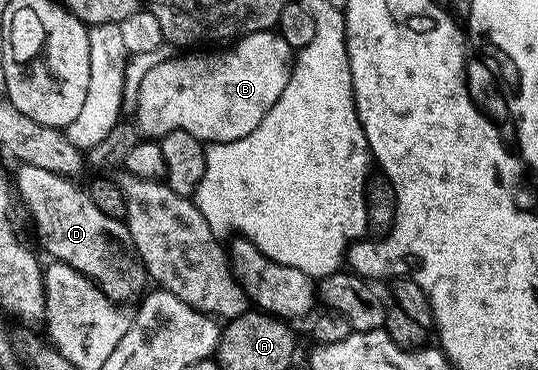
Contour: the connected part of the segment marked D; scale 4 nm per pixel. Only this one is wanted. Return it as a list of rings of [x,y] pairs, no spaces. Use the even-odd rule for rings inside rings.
[[[22,164],[16,170],[16,195],[18,192],[22,202],[29,207],[33,224],[54,261],[70,264],[78,272],[92,278],[114,302],[125,302],[121,300],[137,295],[140,297],[146,291],[145,265],[140,254],[125,243],[131,241],[131,230],[124,220],[107,218],[107,214],[95,206],[88,191],[76,188],[68,176],[60,176],[51,170],[39,170],[39,166],[30,164]],[[117,240],[123,240],[126,245]]]

